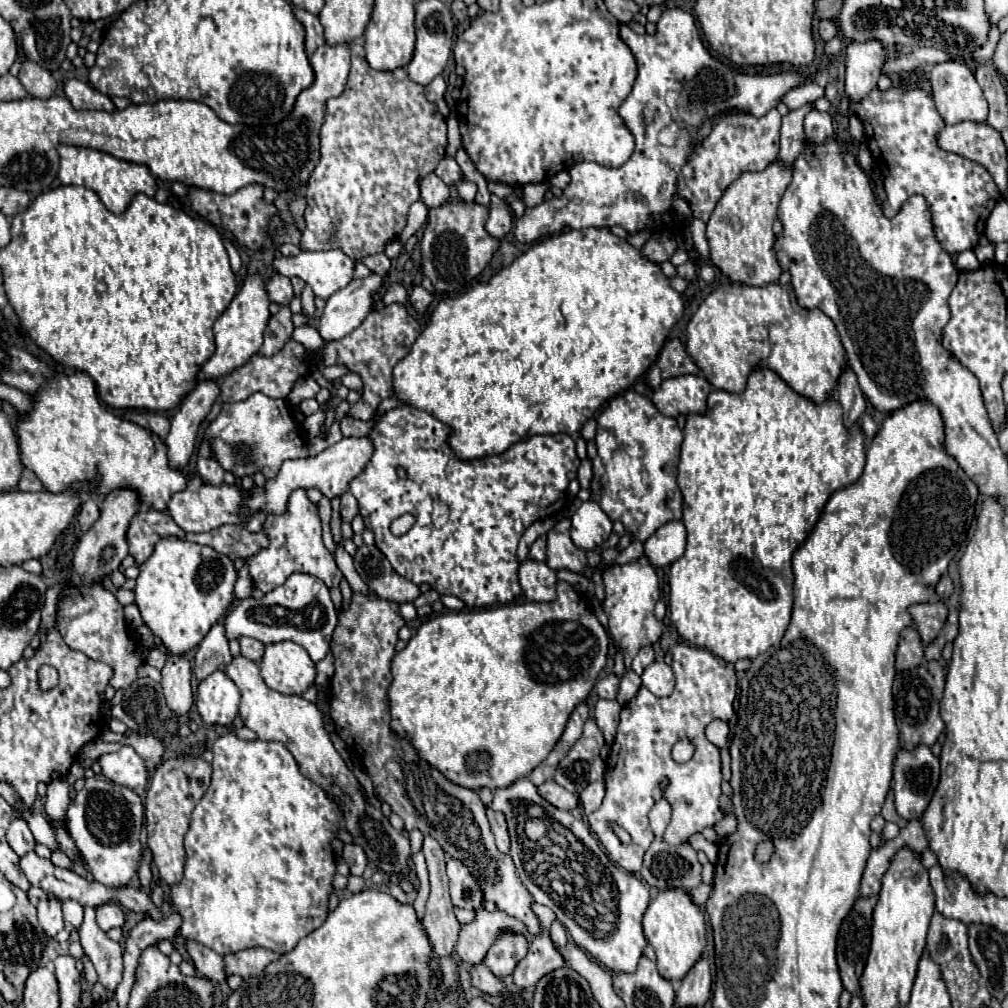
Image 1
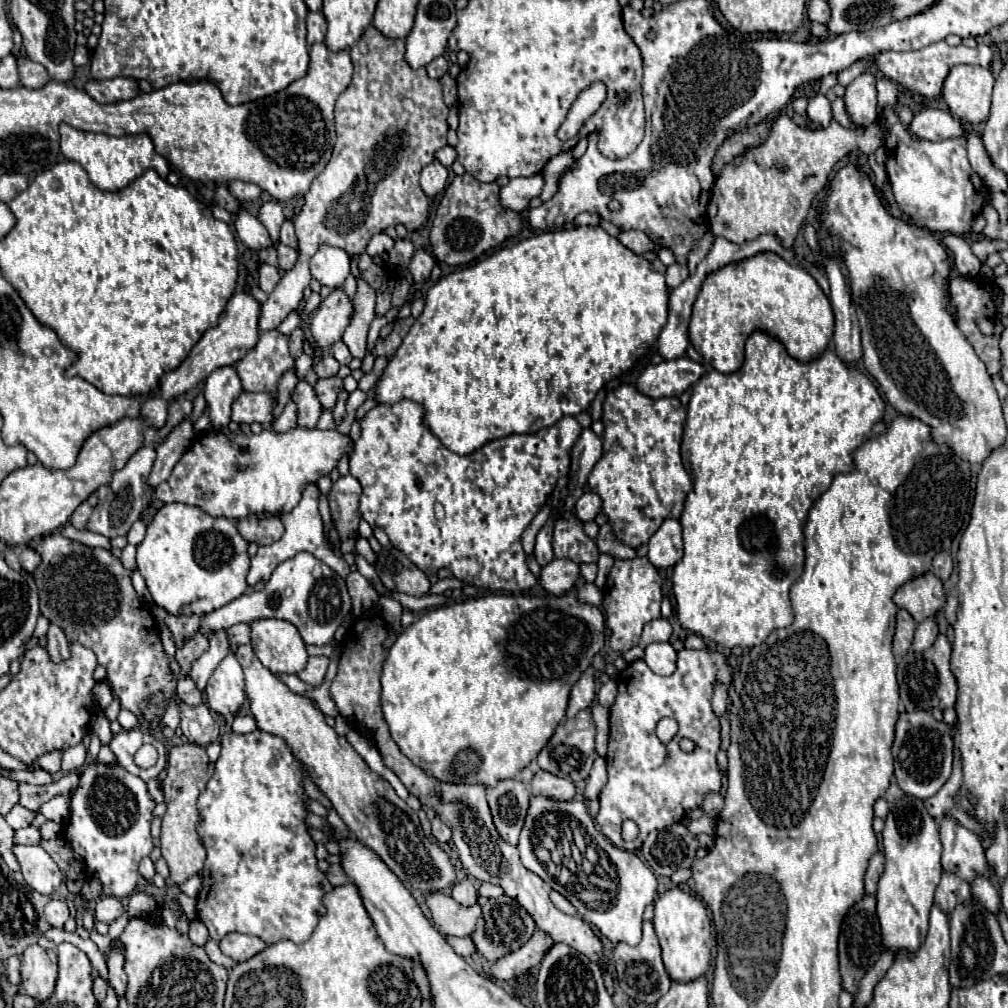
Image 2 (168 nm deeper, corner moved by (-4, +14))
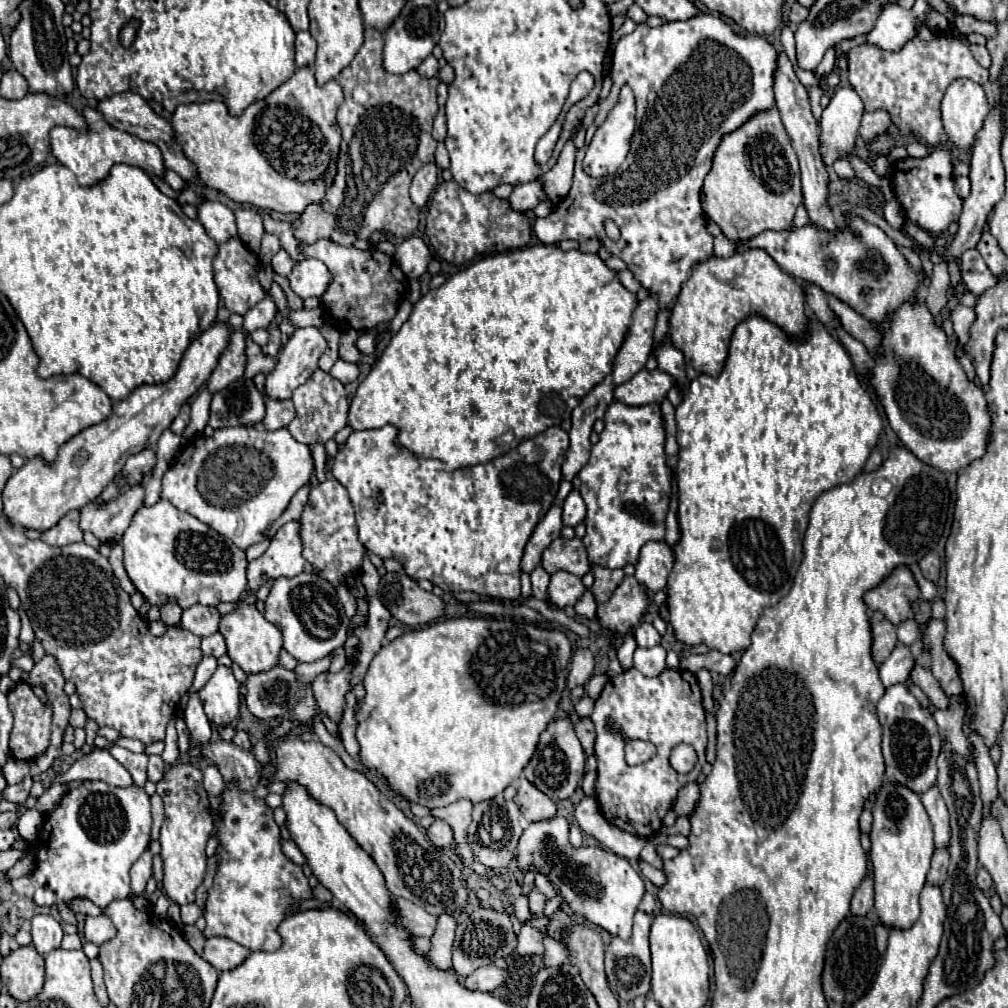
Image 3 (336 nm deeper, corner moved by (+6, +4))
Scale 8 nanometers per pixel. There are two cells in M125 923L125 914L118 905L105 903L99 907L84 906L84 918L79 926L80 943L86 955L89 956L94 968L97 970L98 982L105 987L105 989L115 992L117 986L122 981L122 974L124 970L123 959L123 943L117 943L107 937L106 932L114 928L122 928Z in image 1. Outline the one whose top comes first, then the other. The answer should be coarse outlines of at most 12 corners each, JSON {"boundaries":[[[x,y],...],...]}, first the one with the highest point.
{"boundaries":[[[118,905],[96,907],[97,925],[102,931],[122,928],[125,914]],[[84,906],[78,931],[98,982],[115,992],[124,970],[123,943],[99,928]]]}

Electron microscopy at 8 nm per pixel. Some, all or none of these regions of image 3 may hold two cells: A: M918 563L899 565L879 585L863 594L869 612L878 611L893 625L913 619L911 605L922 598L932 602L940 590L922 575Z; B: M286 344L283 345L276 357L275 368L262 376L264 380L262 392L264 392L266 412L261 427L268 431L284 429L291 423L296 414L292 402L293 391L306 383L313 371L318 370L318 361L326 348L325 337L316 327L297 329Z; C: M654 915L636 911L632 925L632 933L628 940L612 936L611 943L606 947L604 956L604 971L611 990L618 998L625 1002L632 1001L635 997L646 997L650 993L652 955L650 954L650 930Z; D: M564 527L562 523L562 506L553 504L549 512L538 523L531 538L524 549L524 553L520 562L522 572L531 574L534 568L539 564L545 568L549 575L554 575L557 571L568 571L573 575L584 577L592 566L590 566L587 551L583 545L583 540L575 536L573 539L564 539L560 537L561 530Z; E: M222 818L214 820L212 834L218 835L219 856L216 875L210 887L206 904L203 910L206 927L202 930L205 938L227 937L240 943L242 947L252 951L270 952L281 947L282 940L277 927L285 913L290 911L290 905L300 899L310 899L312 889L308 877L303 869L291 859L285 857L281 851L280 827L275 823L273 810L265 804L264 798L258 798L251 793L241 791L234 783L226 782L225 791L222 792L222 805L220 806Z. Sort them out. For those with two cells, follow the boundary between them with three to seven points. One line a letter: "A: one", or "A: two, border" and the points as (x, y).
A: two, border (910, 566), (909, 569), (918, 586), (920, 597)
B: two, border (264, 396), (266, 395), (278, 400), (287, 398), (291, 400)
C: one
D: two, border (559, 536), (542, 551), (540, 563)
E: one

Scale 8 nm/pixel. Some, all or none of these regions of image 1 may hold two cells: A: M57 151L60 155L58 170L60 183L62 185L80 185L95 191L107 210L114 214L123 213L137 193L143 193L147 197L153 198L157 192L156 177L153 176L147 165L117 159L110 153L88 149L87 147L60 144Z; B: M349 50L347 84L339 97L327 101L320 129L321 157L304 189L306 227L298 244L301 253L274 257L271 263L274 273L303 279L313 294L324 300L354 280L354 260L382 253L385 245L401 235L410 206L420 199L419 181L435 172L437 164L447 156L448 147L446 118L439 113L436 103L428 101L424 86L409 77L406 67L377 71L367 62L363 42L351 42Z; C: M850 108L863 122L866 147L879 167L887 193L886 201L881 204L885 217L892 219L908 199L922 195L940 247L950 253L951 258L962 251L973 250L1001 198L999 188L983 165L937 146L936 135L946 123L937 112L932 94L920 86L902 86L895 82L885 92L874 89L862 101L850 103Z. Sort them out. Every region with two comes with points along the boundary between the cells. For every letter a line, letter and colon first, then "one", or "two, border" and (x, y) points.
A: one
B: two, border (301, 250), (338, 248), (354, 259)
C: one

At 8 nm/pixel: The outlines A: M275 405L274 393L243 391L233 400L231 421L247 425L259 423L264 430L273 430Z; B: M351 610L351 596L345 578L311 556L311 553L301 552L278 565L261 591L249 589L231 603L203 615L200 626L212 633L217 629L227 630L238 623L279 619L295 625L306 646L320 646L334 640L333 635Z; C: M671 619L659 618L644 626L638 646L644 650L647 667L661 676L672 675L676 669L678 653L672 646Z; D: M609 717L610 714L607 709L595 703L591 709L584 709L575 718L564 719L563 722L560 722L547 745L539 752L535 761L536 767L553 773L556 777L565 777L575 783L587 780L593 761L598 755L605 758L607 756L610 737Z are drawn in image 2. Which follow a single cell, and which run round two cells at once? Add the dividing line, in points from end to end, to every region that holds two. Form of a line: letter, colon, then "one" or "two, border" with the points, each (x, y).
A: one
B: one
C: two, border (670, 641), (651, 642), (643, 649)
D: two, border (591, 709), (590, 713), (595, 723), (595, 751), (598, 754)

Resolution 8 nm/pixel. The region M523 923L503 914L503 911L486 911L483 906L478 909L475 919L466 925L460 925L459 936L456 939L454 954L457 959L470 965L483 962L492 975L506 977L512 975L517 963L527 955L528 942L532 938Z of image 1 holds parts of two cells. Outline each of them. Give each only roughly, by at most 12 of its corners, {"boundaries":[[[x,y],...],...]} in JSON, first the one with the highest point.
{"boundaries":[[[481,906],[460,925],[455,957],[481,963],[499,932],[523,932],[518,919]],[[500,931],[482,962],[498,978],[527,955],[523,932]]]}

